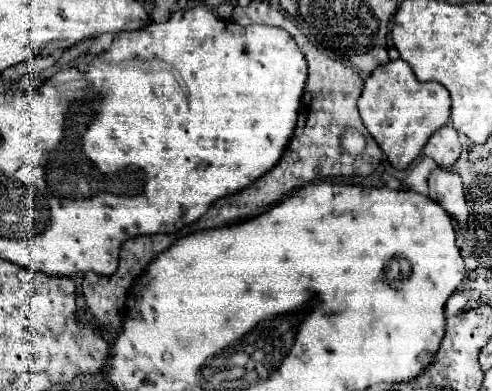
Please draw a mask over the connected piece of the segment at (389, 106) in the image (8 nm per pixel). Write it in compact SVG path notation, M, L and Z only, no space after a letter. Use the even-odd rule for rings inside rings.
M394 60L376 68L368 76L358 100L358 110L366 130L378 142L388 162L396 170L404 170L420 156L434 130L448 124L450 94L438 82L418 82L404 60Z

